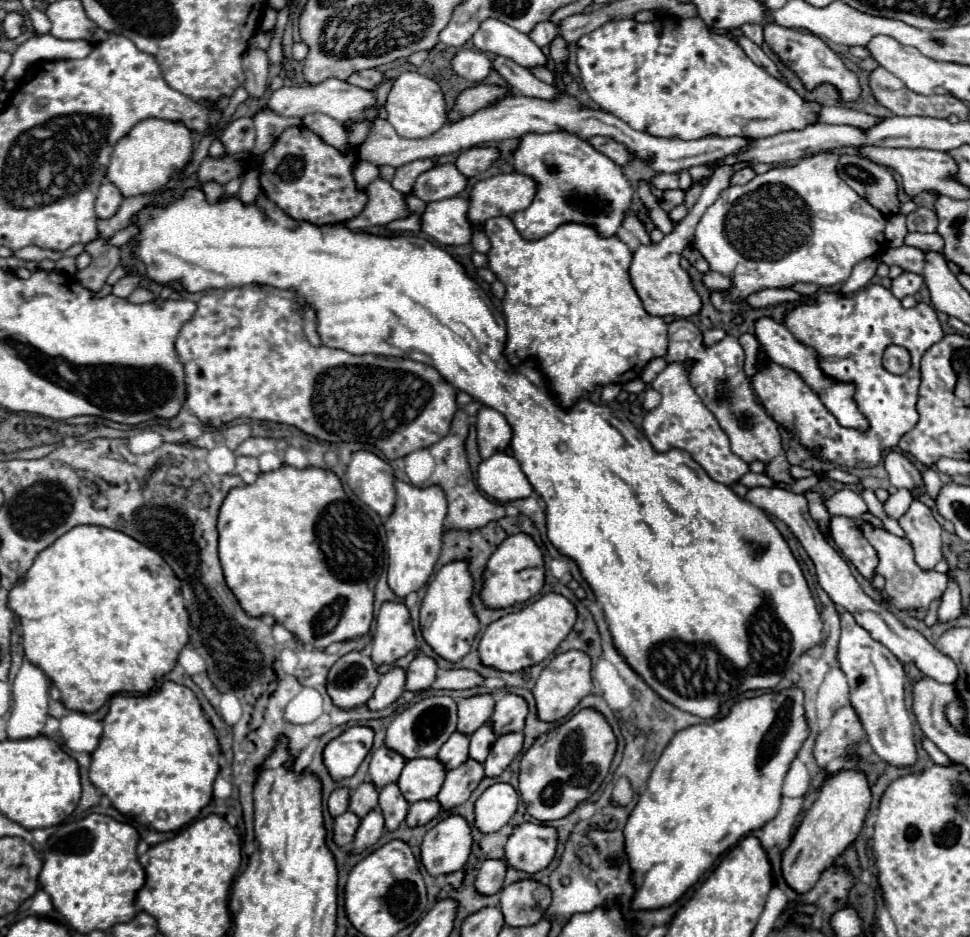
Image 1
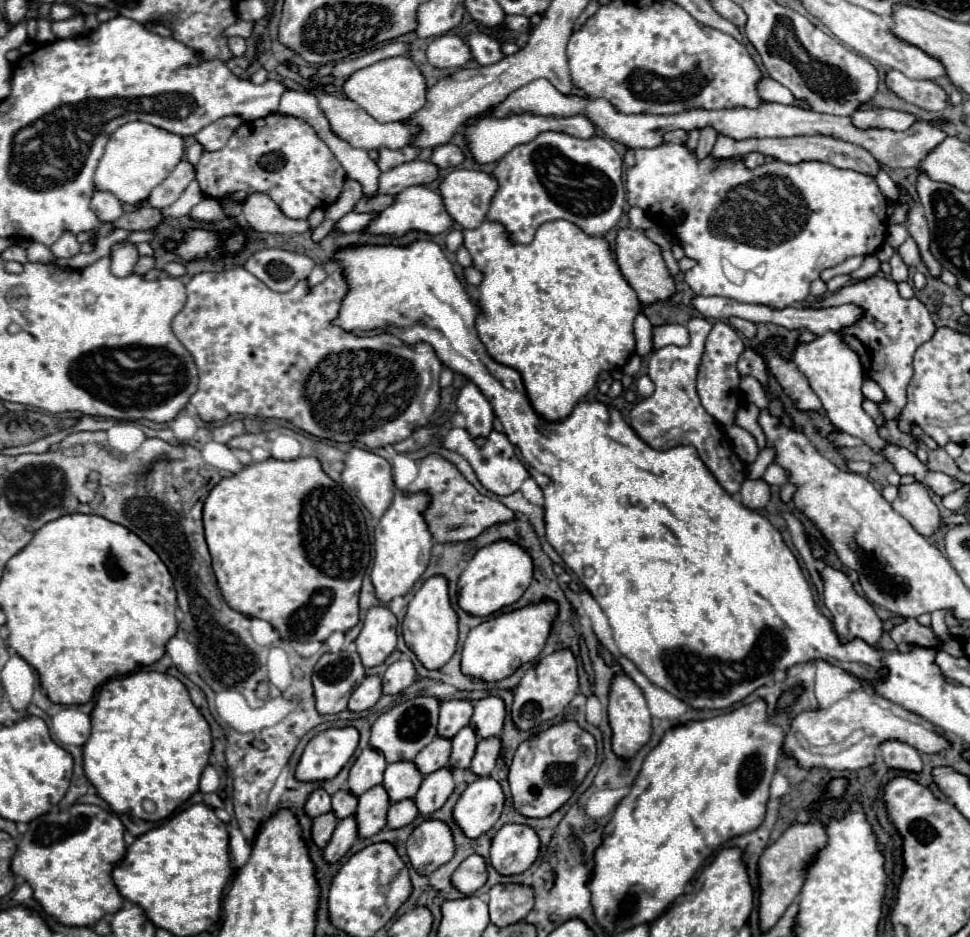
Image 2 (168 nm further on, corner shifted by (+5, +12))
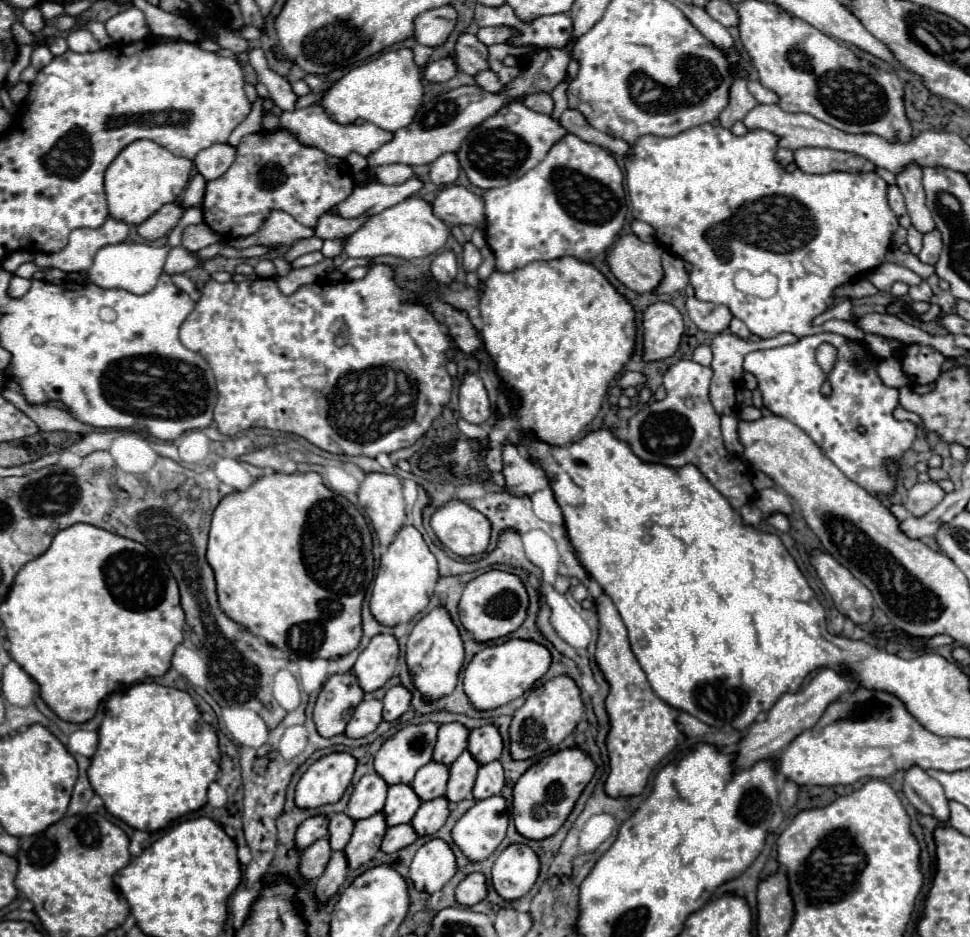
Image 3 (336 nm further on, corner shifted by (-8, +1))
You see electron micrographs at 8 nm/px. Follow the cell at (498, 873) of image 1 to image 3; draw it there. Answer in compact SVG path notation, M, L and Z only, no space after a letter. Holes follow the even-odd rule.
M470 873L458 887L456 887L456 901L464 907L472 907L486 899L488 883L484 873Z

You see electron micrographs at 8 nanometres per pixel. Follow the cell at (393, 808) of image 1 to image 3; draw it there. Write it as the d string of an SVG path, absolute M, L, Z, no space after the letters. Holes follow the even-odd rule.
M380 811L368 819L356 821L352 839L344 847L344 853L348 855L348 863L352 869L368 863L374 859L374 855L380 851L382 839L386 835L386 815Z

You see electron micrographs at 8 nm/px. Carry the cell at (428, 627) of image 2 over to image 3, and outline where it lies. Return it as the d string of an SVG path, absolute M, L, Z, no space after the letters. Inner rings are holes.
M436 605L414 625L406 643L406 663L410 667L414 685L426 699L434 701L454 691L460 669L464 665L464 643L444 605Z

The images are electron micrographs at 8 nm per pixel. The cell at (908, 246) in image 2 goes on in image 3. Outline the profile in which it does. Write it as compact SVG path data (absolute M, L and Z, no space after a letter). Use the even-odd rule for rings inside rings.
M930 231L928 235L924 235L924 247L922 247L918 259L922 263L934 265L938 255L940 255L940 233L938 231Z

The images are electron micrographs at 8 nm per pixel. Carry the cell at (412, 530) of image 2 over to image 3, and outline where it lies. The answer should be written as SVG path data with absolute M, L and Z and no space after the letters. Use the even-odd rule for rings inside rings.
M402 525L394 541L388 545L388 549L380 557L380 569L374 581L372 601L370 601L372 615L382 625L398 625L398 623L410 621L430 603L438 575L440 575L438 561L434 553L428 549L422 533L414 525Z

